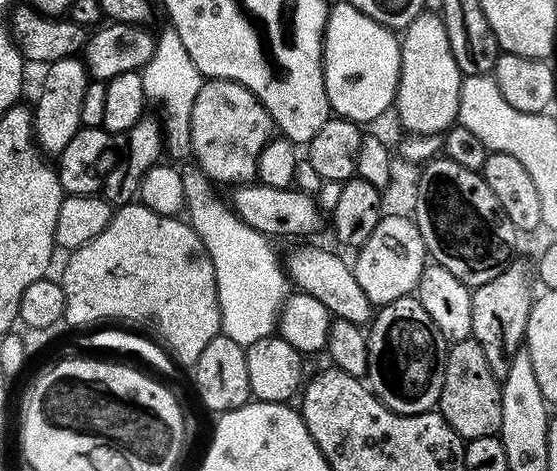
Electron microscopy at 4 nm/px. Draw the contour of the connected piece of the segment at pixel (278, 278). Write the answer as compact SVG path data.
M186 168L181 178L187 220L199 239L203 239L203 247L207 247L207 255L211 255L211 263L215 267L217 298L221 308L221 333L243 346L255 343L255 339L270 336L276 330L281 304L291 289L282 258L277 258L265 234L247 227L228 206L223 207L211 199L205 189L206 178L200 169Z

